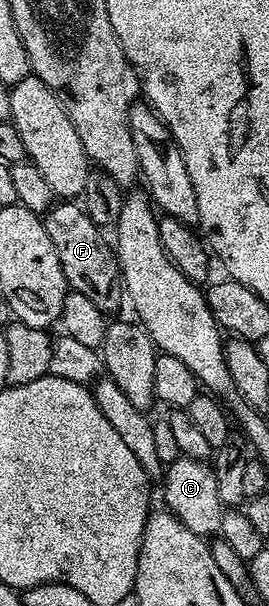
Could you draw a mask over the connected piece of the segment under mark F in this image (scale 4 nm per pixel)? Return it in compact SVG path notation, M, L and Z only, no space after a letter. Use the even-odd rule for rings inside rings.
M57 202L44 213L45 229L59 254L59 266L63 266L66 285L72 291L84 294L99 306L99 310L112 314L123 302L121 267L110 237L85 213L77 202Z

